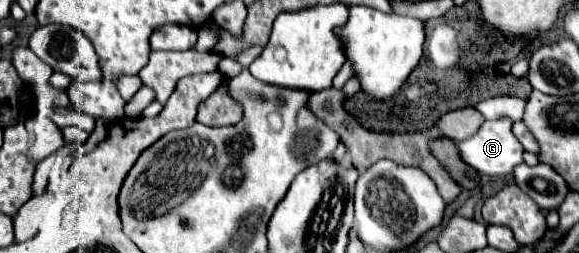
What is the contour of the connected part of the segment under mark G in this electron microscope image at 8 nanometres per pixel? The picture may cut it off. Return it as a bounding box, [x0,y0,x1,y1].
[458,117,524,177]

